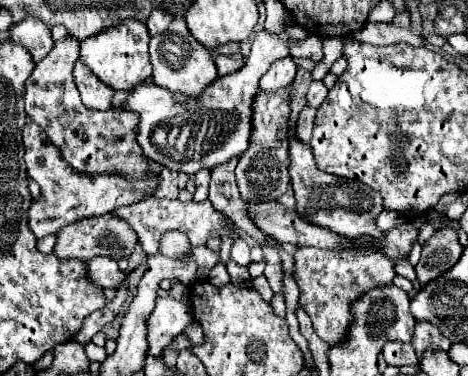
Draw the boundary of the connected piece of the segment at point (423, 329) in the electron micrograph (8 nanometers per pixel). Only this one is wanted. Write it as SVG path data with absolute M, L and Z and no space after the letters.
M418 322L416 330L414 330L414 338L412 338L412 346L416 350L416 356L420 360L420 356L424 356L424 352L428 348L438 348L438 350L448 350L450 348L450 340L446 336L440 334L440 330L434 324L428 322Z

